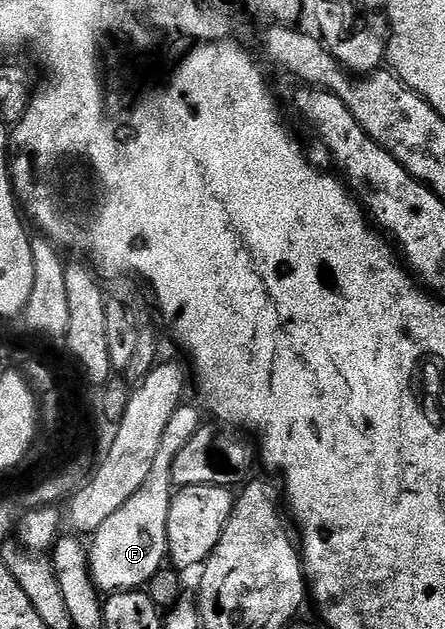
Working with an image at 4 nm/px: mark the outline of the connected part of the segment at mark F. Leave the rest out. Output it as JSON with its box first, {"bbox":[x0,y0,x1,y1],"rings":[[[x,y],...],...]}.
{"bbox":[88,403,203,593],"rings":[[[188,403],[182,404],[169,419],[165,432],[161,435],[152,470],[142,484],[141,491],[133,495],[116,514],[105,519],[105,523],[92,534],[88,565],[96,588],[103,593],[133,591],[143,587],[166,562],[168,556],[167,531],[168,513],[173,496],[172,467],[173,460],[181,448],[201,428],[203,419],[200,413]]]}

